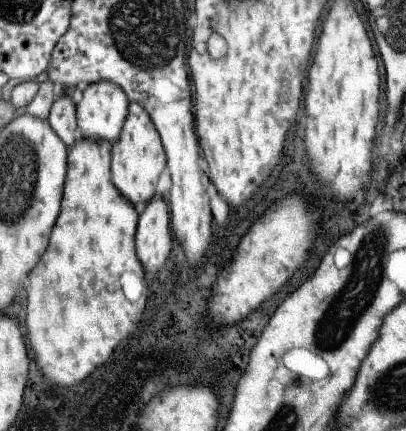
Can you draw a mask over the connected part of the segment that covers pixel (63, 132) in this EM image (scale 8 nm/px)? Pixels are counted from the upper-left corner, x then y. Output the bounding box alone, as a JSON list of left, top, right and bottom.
[46,93,79,150]

